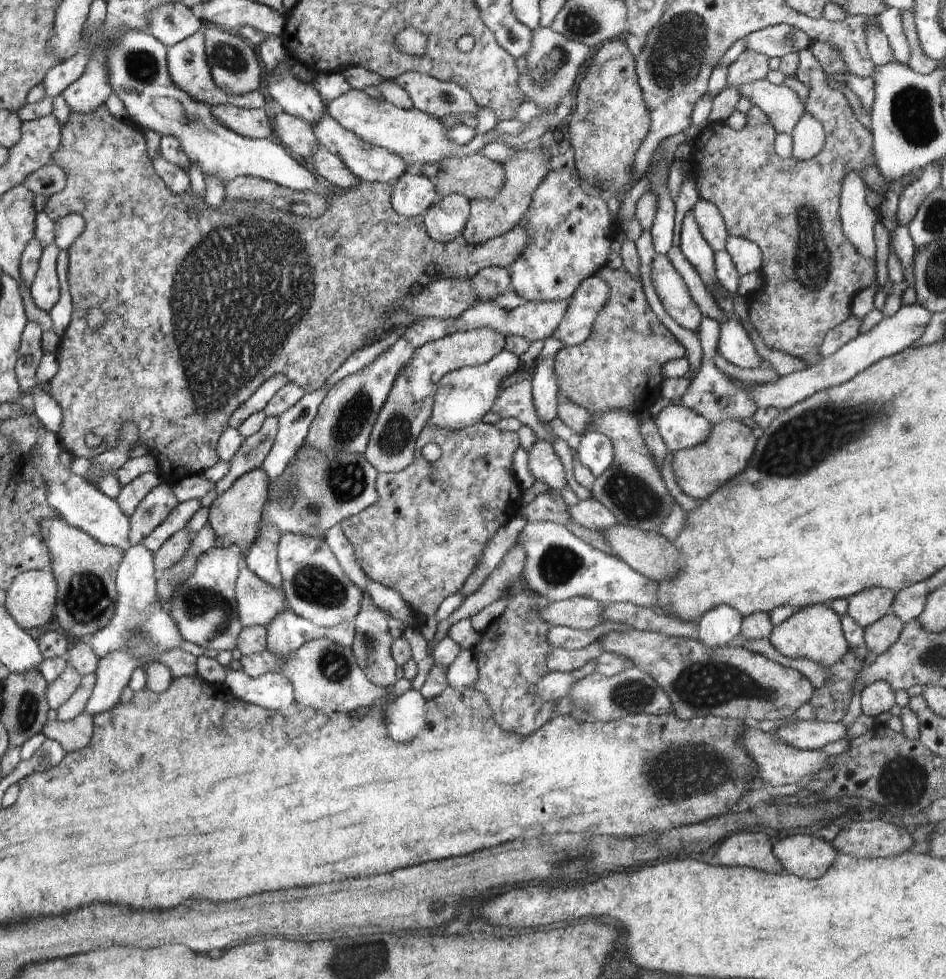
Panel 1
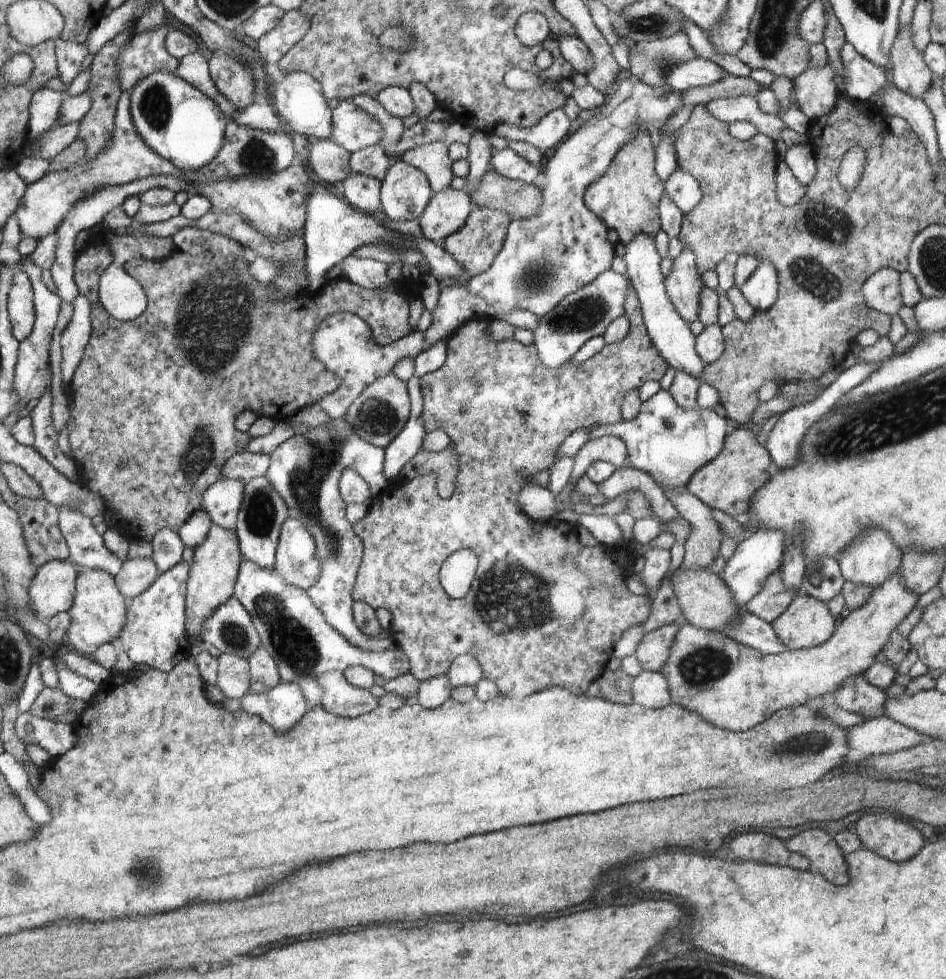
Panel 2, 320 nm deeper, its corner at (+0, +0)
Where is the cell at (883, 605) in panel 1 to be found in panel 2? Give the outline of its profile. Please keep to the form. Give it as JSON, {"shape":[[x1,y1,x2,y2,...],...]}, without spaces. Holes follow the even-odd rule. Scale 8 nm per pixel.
{"shape":[[880,527,862,529,851,541,847,551,842,551,837,560,843,577,857,585,874,588,882,584,894,571,900,567,903,552,894,539]]}

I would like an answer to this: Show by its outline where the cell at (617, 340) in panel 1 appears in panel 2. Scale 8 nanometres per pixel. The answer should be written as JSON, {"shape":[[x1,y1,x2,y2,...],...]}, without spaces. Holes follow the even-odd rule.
{"shape":[[630,284,630,288,628,288,628,294,626,294,626,300,624,300,624,314,627,316,629,324,630,324,630,332,626,334,626,338,622,340,621,342,616,342,615,344,608,344,605,345,604,348,602,348,602,351,600,353,597,353,596,356,593,358,590,358,590,360,586,360,584,364,574,364,574,362,566,362,564,366,560,366,560,368,544,368,542,366,542,362,538,360,538,354,536,351,536,348,534,347,534,344,530,344,530,346,526,346,524,344,521,344,520,342,514,340,514,338,508,338,508,340,500,341,500,342,494,342,494,340,490,340,490,334,488,334,488,324,489,322,486,319,478,319,478,318,472,318,472,320,468,320,464,326,460,326,458,328,458,331,455,332,453,336,450,337,450,342,448,342,448,356,446,356,446,362,444,362,444,365,441,368,438,368,435,372,430,372,429,374,426,374,425,376,420,377,420,388,422,388,422,398,424,398,424,410,422,410,422,422,425,423,425,430,428,432,433,431,435,428,438,430,445,430,446,434,449,435,450,444,449,447,453,447,453,450,455,451,455,454,459,457,459,462,462,464,462,466,457,468,457,475,455,476,455,489,454,492,450,495,450,498,443,499,439,495,438,486,437,486,437,474,435,472,429,472,428,474,417,476,416,478,408,480,399,480,396,482,396,484,392,484,392,486,387,486,385,489,381,491,381,494,378,495,375,499,373,499,372,506,369,508,368,514,360,522,352,523,350,526,353,528,353,531,360,537,360,540,363,544,363,557,358,569,358,574,351,592,351,597,354,601,360,601,363,603,366,603,368,606,371,606,374,610,376,609,386,609,391,614,391,623,388,625,388,630,391,633,392,638,395,640,396,646,398,646,400,649,404,651,404,654,408,657,409,660,409,672,412,673,412,676,416,678,416,680,422,681,429,681,431,678,434,677,443,677,447,676,450,665,452,664,452,661,458,656,463,655,464,653,470,653,481,666,481,671,483,674,484,679,490,679,497,687,502,695,506,695,509,697,512,697,514,699,520,698,520,697,527,697,531,694,540,692,541,690,550,688,550,687,562,687,566,690,569,690,572,694,575,695,584,695,587,690,588,686,590,686,591,682,594,682,598,680,599,676,604,672,605,666,607,663,607,660,612,657,612,650,613,650,613,644,614,641,629,627,638,623,646,622,646,619,648,618,648,615,651,611,651,604,652,604,652,596,648,597,641,597,638,595,635,595,626,584,626,577,632,573,632,565,633,563,640,557,636,556,635,558,635,544,634,540,628,541,628,542,622,542,621,545,611,545,606,546,602,543,598,543,596,546,593,547,585,547,578,538,578,533,576,526,571,523,566,523,564,521,561,521,559,523,557,522,542,522,534,520,533,518,530,518,519,505,518,502,518,493,529,483,532,482,532,478,535,474,540,473,543,470,552,468,553,464,558,460,557,458,557,452,558,448,560,448,560,445,562,442,564,442,565,438,568,438,573,432,576,432,577,430,583,429,584,427,597,427,600,425,613,425,619,422,624,421,623,416,621,414,621,406,622,402,624,400,624,396,628,394,628,392,632,392,632,390,638,390,645,382,655,380,660,381,666,372,668,372,668,369,670,366,668,365,668,362,660,356,658,353,658,350,654,348,654,344,652,344,652,340,650,340,650,336,648,336,648,332,646,332,646,328,644,327,644,320,642,317,642,310,640,302,638,301,638,296,636,296,636,292,634,291,634,288,632,287,632,284],[462,549,471,550,476,556,478,557,478,566,476,569,475,579,472,581,472,586,470,587,470,590,466,593,466,596,461,599,453,599,450,598,444,592,444,589,442,588,442,585,439,581,439,572,442,568,442,565,444,564,444,561,452,552,460,551]]}

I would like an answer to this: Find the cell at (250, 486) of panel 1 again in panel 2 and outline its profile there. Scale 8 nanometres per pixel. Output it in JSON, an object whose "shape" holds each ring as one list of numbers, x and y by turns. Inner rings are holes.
{"shape":[[214,524,206,540,194,550,185,594,185,633,191,646,202,642,201,632,206,619,233,596,233,588,242,558,237,535]]}

